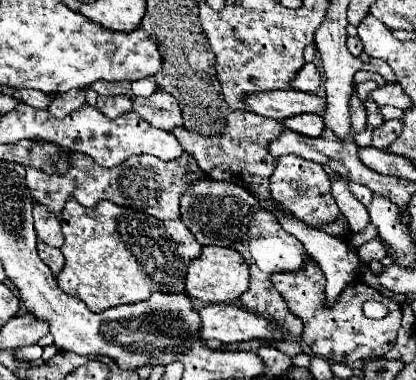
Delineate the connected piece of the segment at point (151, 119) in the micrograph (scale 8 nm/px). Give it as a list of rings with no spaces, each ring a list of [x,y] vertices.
[[[157,89],[155,95],[151,97],[135,97],[133,111],[149,125],[163,131],[173,131],[175,127],[183,127],[179,103],[175,101],[175,97],[167,95],[161,89]]]

